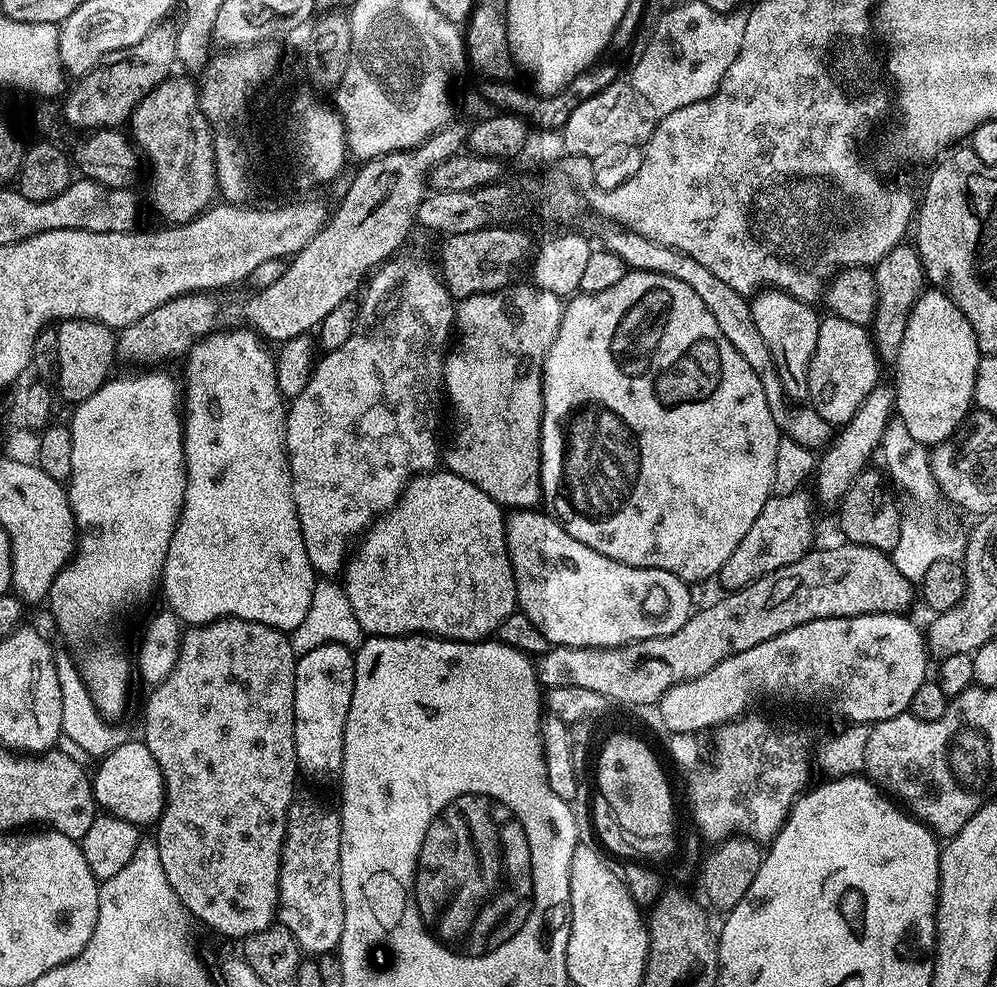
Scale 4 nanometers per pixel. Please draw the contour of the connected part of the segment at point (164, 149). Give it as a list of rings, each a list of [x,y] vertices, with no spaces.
[[[176,74],[164,80],[144,97],[130,117],[131,139],[152,162],[152,200],[162,215],[179,225],[196,219],[218,192],[212,131],[200,109],[197,85],[187,79],[191,80]]]

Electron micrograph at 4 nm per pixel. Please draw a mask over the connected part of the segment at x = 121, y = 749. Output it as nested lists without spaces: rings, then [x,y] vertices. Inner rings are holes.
[[[125,739],[110,754],[99,761],[96,776],[91,777],[92,793],[96,796],[97,805],[105,813],[122,818],[137,826],[155,825],[164,812],[164,775],[143,739]]]

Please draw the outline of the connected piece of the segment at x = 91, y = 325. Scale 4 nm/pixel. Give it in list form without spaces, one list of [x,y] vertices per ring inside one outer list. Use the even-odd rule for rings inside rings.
[[[65,320],[56,328],[58,334],[58,366],[54,377],[61,400],[69,400],[72,406],[81,404],[94,394],[113,375],[112,364],[116,359],[117,333],[96,320]],[[112,372],[112,373],[111,373]],[[60,387],[60,392],[59,388]]]

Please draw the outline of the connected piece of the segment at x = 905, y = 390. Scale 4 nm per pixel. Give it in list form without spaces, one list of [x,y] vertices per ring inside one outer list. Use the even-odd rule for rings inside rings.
[[[922,291],[912,304],[902,334],[902,350],[894,365],[894,412],[898,419],[906,422],[918,442],[935,446],[957,435],[956,427],[963,425],[974,408],[974,386],[981,355],[970,322],[947,291]]]

